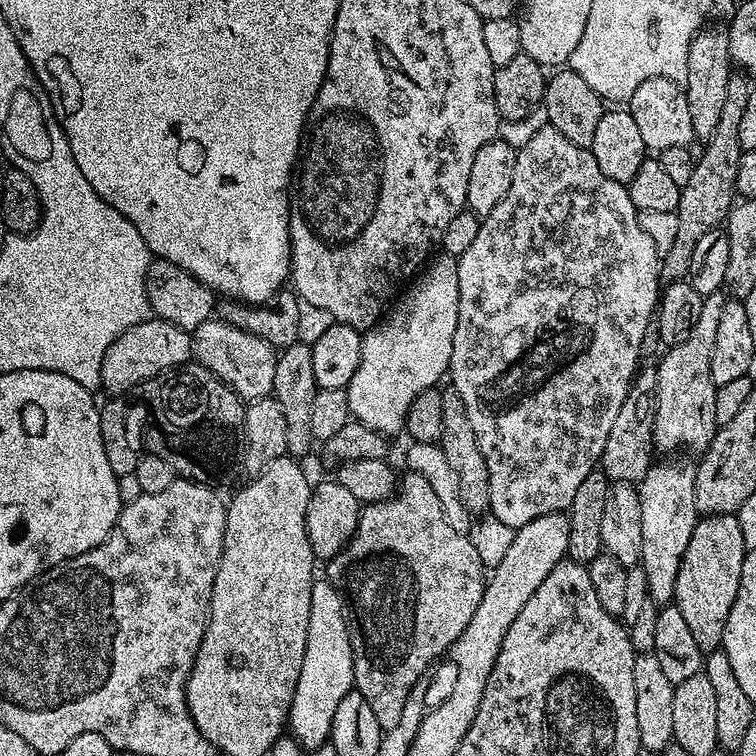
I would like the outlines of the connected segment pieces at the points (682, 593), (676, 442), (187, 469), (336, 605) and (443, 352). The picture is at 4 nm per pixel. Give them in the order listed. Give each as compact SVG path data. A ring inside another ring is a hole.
M735 515L697 519L694 534L690 534L690 546L686 546L686 554L682 554L674 605L682 612L700 652L714 652L723 645L726 622L742 582L745 551L742 526L738 526Z
M723 291L705 296L698 322L694 322L694 330L690 330L683 342L671 345L660 364L655 365L656 413L652 443L664 454L675 453L672 452L675 448L689 448L695 454L703 454L716 433L718 425L714 418L714 398L718 385L710 374L710 354L714 350L718 317L722 314L724 303L726 296Z
M189 362L178 368L167 368L165 372L150 378L142 386L143 392L144 400L152 411L152 417L148 420L148 433L144 436L145 442L148 443L147 451L165 462L170 462L177 477L199 484L220 486L223 480L228 480L235 474L236 468L238 472L238 461L242 456L246 404L233 388L223 384L209 368Z
M320 578L312 585L310 594L310 622L306 630L306 654L302 658L302 674L294 690L288 711L287 727L301 748L320 748L332 734L334 710L346 693L354 688L354 658L348 633L348 617L344 597L335 584Z
M447 254L438 256L429 259L423 271L407 285L408 293L399 297L400 305L363 333L362 358L358 362L358 370L354 370L354 378L350 378L346 391L352 411L351 419L370 426L370 430L375 432L399 433L404 427L404 419L414 398L418 398L418 394L428 388L437 387L441 383L439 380L443 376L445 379L449 371L454 330L458 326L458 266L457 257Z

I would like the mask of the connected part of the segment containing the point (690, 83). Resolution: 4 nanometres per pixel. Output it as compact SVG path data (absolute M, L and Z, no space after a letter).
M705 26L690 42L688 55L688 78L682 87L686 106L690 106L690 122L694 122L696 140L705 142L718 126L718 117L722 115L722 105L726 103L728 77L733 75L734 65L730 54L730 38L723 27Z

